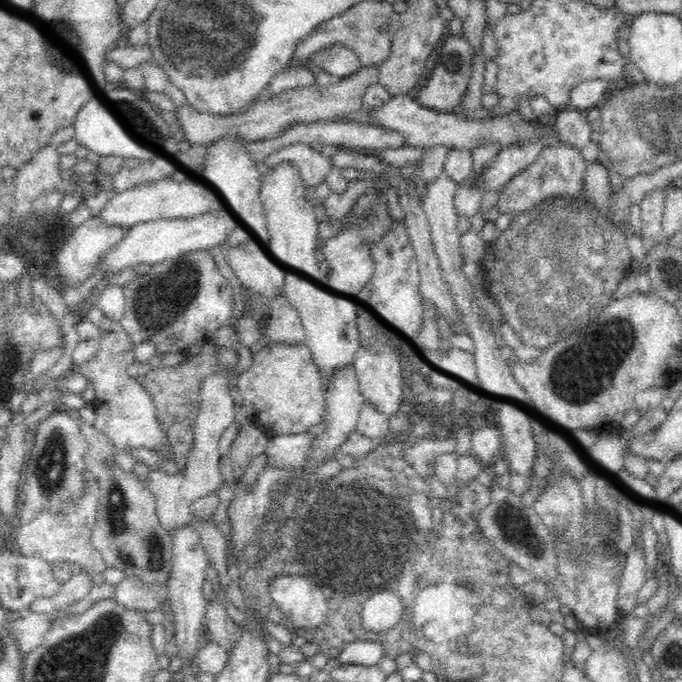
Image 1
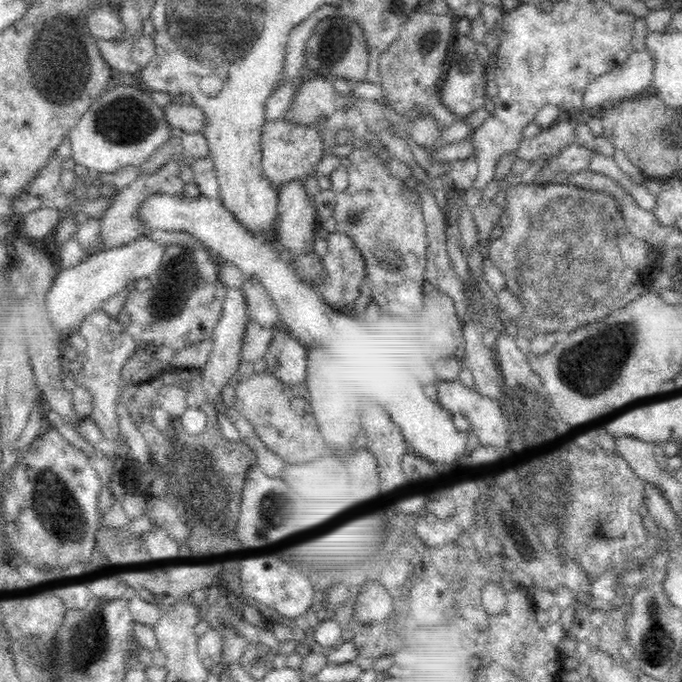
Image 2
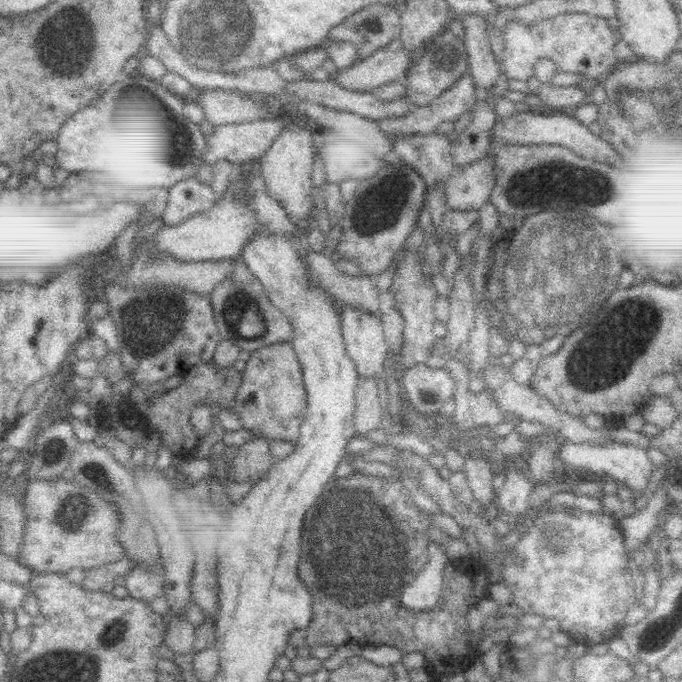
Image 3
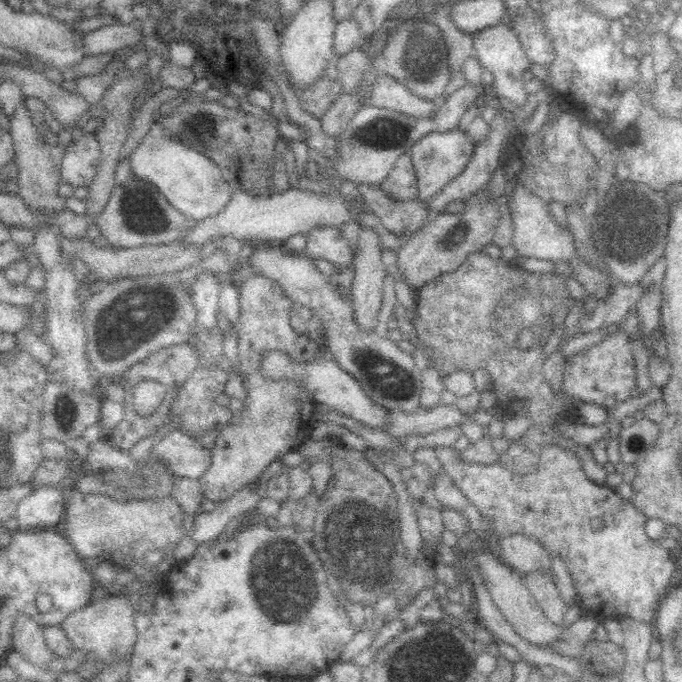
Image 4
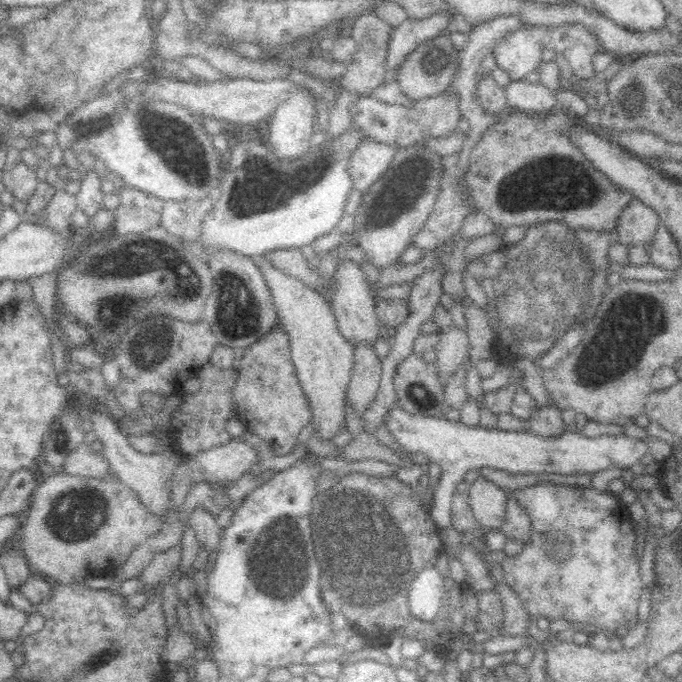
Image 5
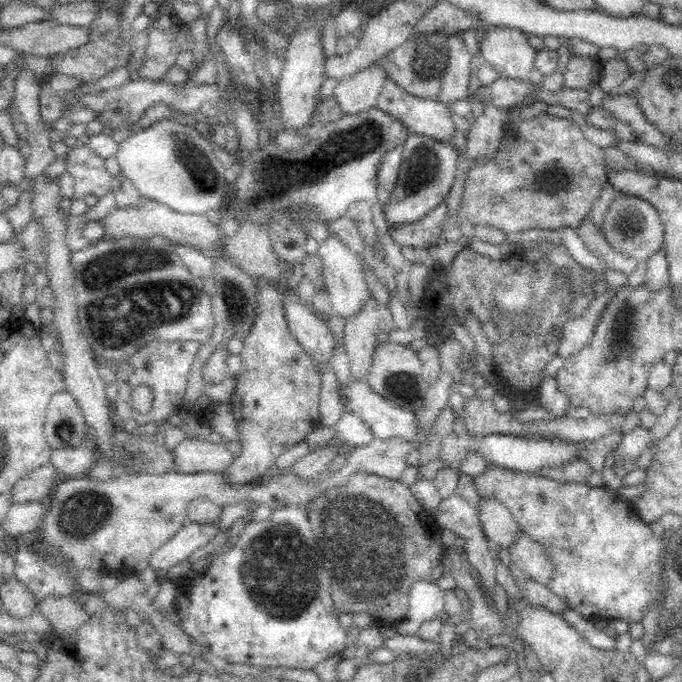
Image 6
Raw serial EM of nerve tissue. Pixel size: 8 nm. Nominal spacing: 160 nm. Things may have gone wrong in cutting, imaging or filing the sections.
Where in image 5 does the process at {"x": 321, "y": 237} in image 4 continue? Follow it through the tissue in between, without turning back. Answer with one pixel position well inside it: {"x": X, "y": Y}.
{"x": 352, "y": 303}

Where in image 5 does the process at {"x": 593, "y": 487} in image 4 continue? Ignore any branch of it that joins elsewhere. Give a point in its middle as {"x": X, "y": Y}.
{"x": 580, "y": 566}

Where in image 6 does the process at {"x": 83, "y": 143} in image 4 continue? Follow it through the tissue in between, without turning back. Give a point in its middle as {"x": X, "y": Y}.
{"x": 91, "y": 178}

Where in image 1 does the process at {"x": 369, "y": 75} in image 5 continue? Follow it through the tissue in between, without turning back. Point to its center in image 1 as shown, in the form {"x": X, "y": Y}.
{"x": 369, "y": 27}

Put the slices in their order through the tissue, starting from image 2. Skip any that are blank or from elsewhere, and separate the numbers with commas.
2, 1, 3, 5, 6, 4

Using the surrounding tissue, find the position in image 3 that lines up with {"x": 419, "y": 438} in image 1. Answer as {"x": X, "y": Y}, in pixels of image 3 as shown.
{"x": 412, "y": 447}

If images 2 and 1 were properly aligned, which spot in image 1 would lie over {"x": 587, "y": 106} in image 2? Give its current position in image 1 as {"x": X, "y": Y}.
{"x": 581, "y": 104}

